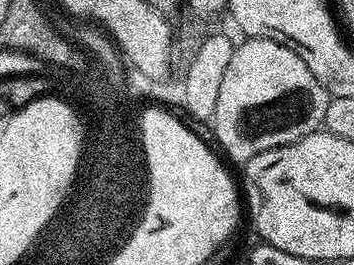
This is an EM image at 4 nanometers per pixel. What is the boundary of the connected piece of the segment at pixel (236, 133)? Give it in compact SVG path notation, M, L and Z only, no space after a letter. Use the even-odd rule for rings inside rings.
M247 38L236 45L233 60L229 60L229 68L225 68L225 80L221 80L221 93L217 95L213 119L215 138L223 145L222 153L228 159L236 158L239 164L245 164L261 152L278 146L288 146L314 134L323 126L328 101L327 90L317 80L317 76L313 76L313 72L305 68L305 60L301 60L301 56L273 40Z

